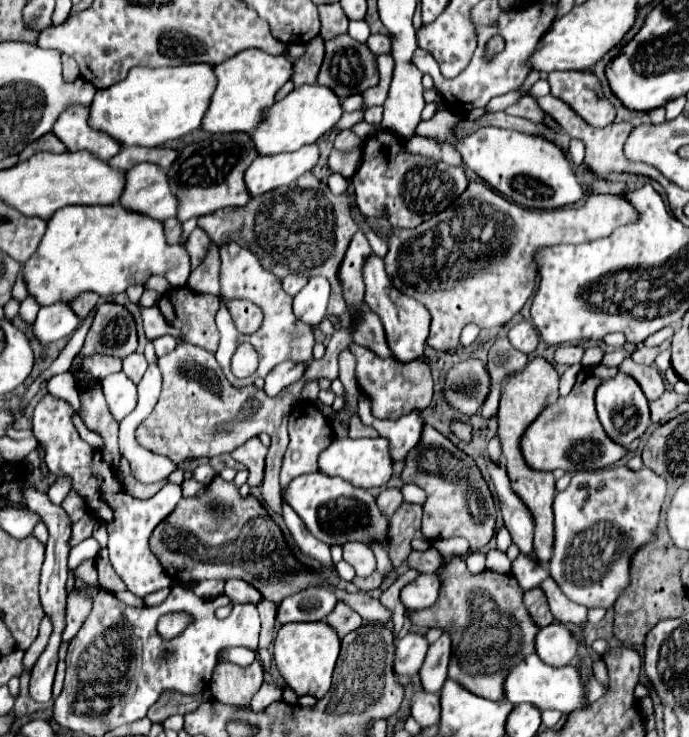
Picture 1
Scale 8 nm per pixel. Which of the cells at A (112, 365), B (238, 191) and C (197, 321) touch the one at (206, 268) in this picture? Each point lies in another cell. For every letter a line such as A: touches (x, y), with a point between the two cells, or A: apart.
A: apart
B: apart
C: touches (201, 291)

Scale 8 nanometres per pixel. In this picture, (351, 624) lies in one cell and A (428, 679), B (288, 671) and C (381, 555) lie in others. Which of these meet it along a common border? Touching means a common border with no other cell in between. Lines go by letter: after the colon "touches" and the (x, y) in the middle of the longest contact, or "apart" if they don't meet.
A: apart
B: touches (333, 629)
C: apart

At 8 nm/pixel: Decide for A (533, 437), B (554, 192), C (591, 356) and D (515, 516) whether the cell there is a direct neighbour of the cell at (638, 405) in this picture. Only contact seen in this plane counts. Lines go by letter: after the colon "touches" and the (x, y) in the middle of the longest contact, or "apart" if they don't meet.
A: touches (597, 412)
B: apart
C: apart
D: apart

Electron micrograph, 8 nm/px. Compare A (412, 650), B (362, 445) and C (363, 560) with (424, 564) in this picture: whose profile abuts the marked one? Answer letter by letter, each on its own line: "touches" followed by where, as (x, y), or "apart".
A: apart
B: apart
C: apart

